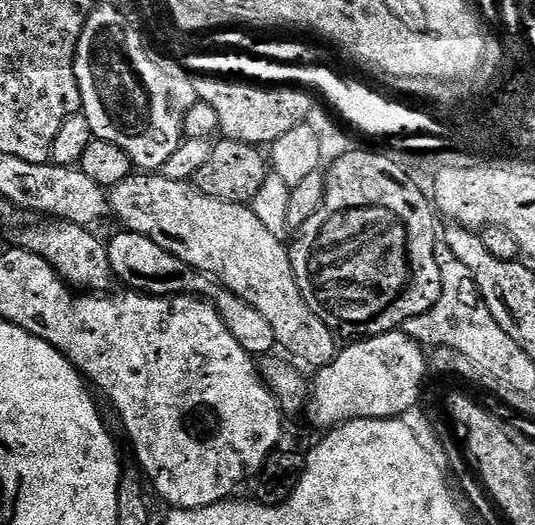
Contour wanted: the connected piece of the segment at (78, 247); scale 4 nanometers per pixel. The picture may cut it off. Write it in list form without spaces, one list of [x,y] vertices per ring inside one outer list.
[[[40,222],[37,228],[28,228],[21,234],[18,240],[19,247],[30,250],[34,254],[38,254],[42,258],[46,258],[46,262],[50,262],[50,266],[54,266],[54,270],[62,279],[73,289],[79,290],[84,294],[104,294],[109,291],[108,288],[114,284],[112,267],[110,266],[110,258],[108,257],[108,245],[102,239],[99,240],[95,236],[95,231],[89,230],[82,224],[69,224],[67,222]]]

